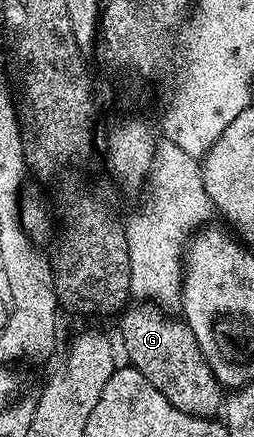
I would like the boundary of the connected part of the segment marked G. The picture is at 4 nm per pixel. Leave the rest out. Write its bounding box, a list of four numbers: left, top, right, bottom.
[119,302,226,417]

